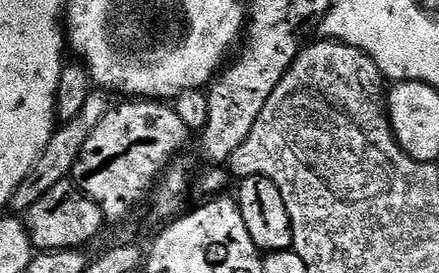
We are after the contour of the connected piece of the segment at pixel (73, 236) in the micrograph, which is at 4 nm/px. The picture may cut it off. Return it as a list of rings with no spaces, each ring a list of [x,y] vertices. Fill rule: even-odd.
[[[71,179],[58,182],[50,194],[34,202],[26,214],[28,233],[33,249],[40,252],[66,252],[80,250],[88,244],[106,225],[104,211]]]

